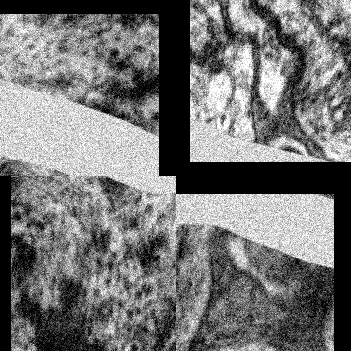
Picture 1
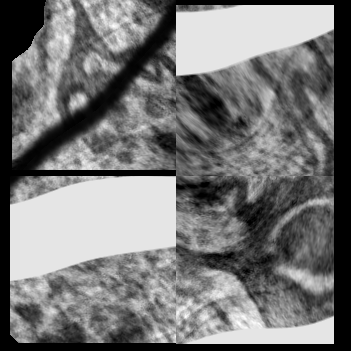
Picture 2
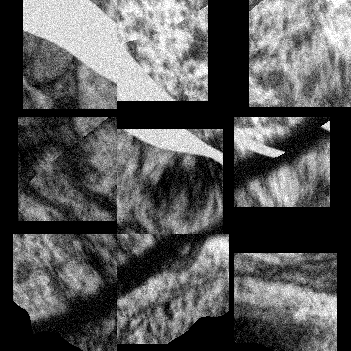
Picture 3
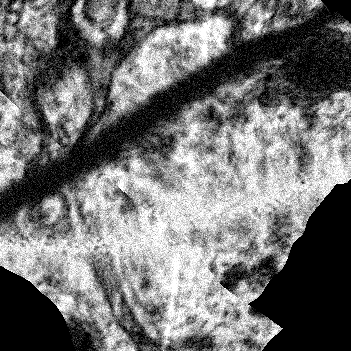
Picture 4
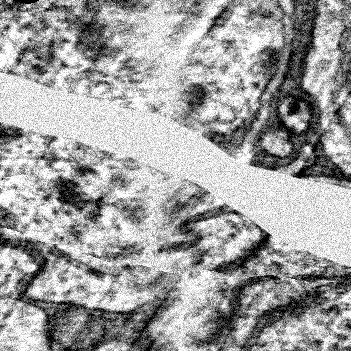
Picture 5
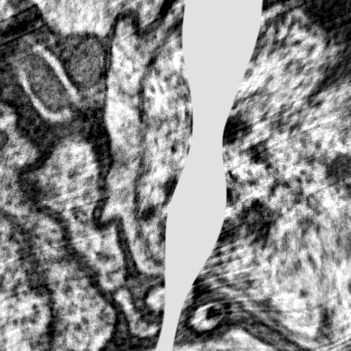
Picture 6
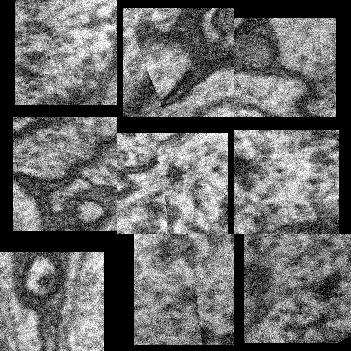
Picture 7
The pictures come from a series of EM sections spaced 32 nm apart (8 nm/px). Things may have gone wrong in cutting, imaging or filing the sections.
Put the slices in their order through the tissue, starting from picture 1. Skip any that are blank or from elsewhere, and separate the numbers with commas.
1, 4, 3, 7, 6, 2, 5

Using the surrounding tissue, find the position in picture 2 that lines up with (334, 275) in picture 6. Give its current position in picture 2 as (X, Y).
(28, 185)

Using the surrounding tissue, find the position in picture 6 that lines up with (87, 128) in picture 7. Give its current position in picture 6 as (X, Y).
(54, 252)

